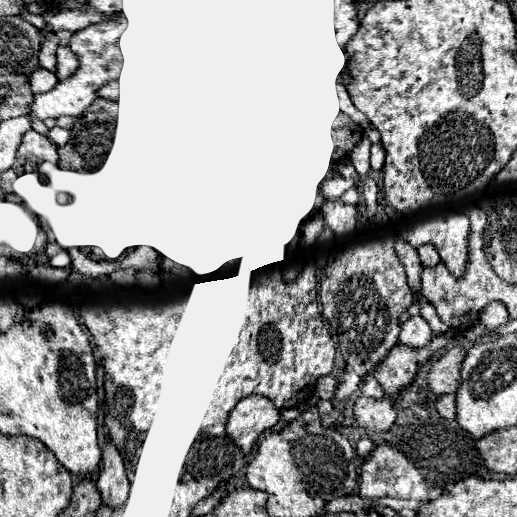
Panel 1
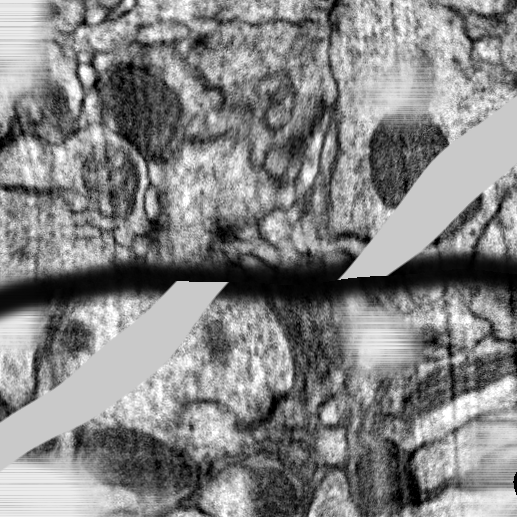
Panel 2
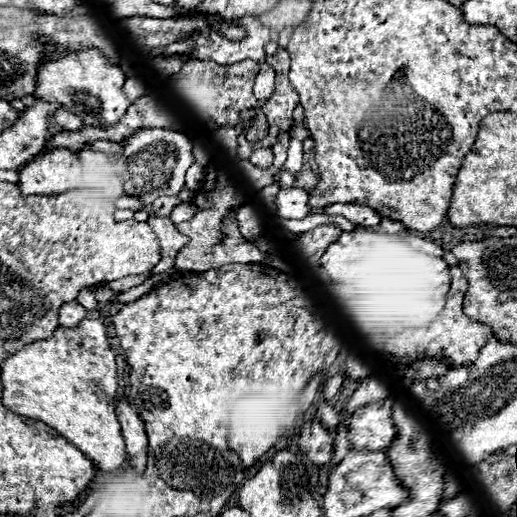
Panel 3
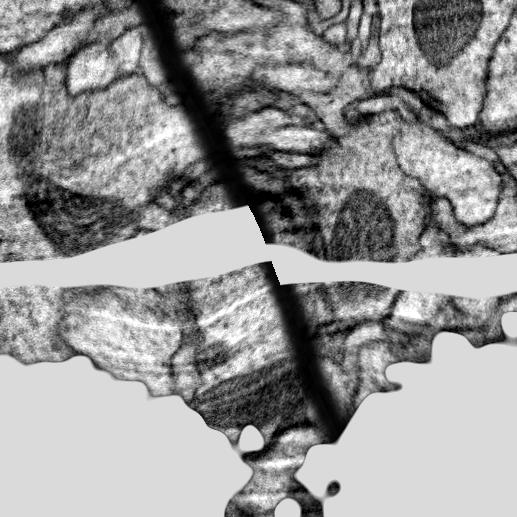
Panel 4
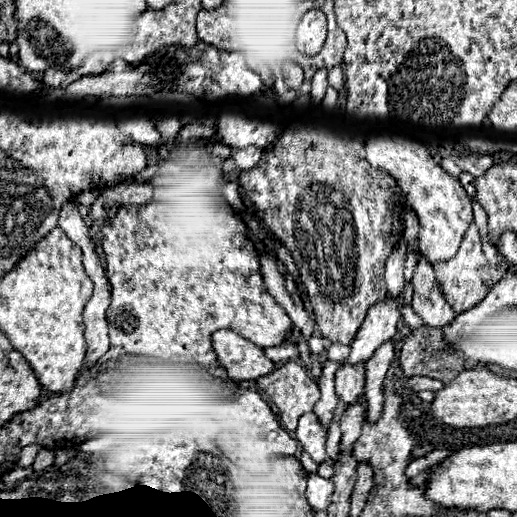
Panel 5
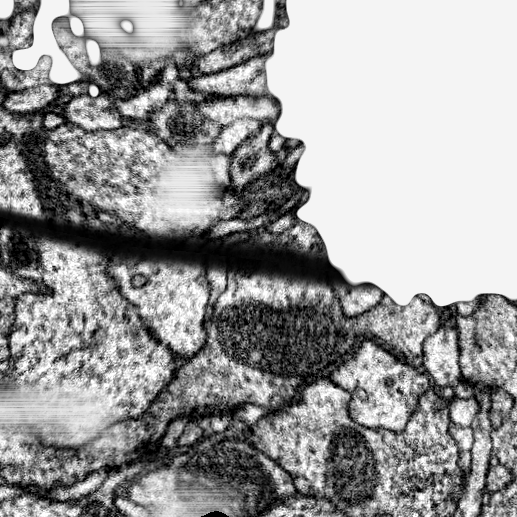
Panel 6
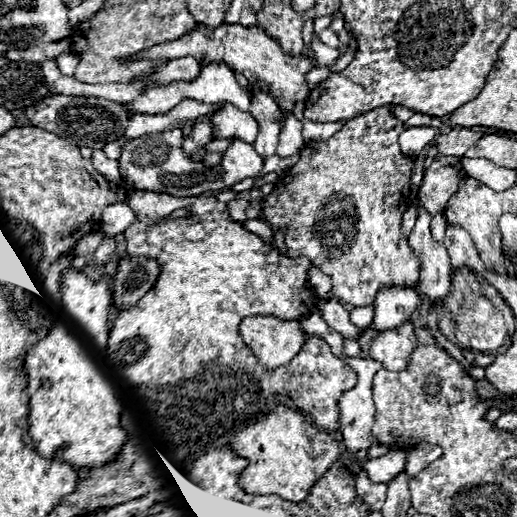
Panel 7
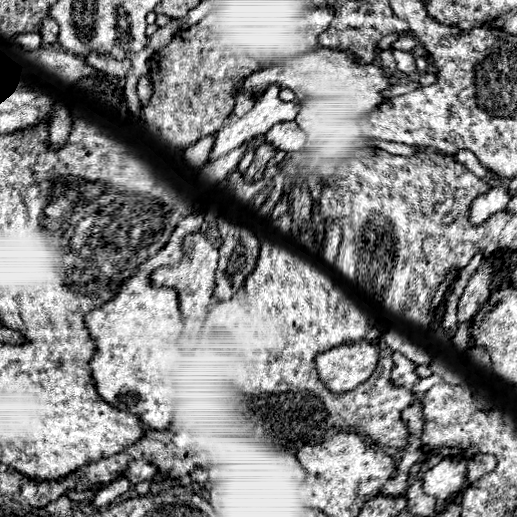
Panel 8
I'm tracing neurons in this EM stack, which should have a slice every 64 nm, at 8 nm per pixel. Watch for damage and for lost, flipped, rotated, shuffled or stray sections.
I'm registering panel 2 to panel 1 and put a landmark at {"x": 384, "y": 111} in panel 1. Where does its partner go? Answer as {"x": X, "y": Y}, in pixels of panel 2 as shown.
{"x": 352, "y": 86}

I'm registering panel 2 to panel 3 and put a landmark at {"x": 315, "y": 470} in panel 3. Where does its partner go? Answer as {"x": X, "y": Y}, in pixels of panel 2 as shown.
{"x": 301, "y": 485}

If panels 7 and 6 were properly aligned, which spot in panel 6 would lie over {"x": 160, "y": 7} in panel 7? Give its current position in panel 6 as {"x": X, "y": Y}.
{"x": 248, "y": 3}

